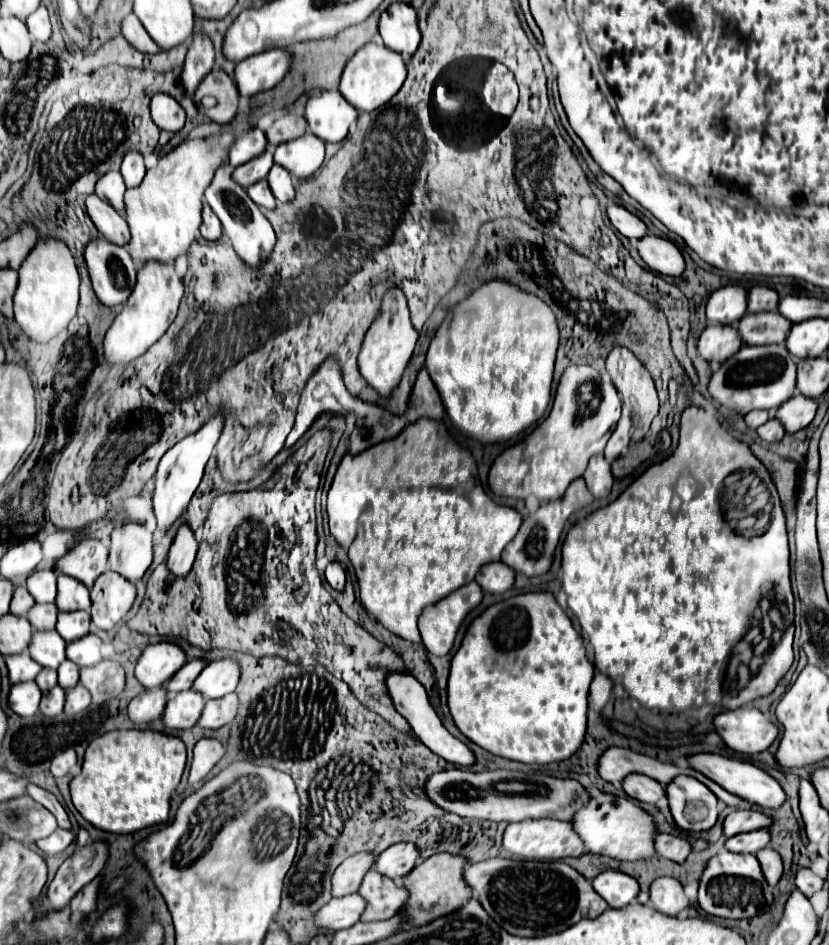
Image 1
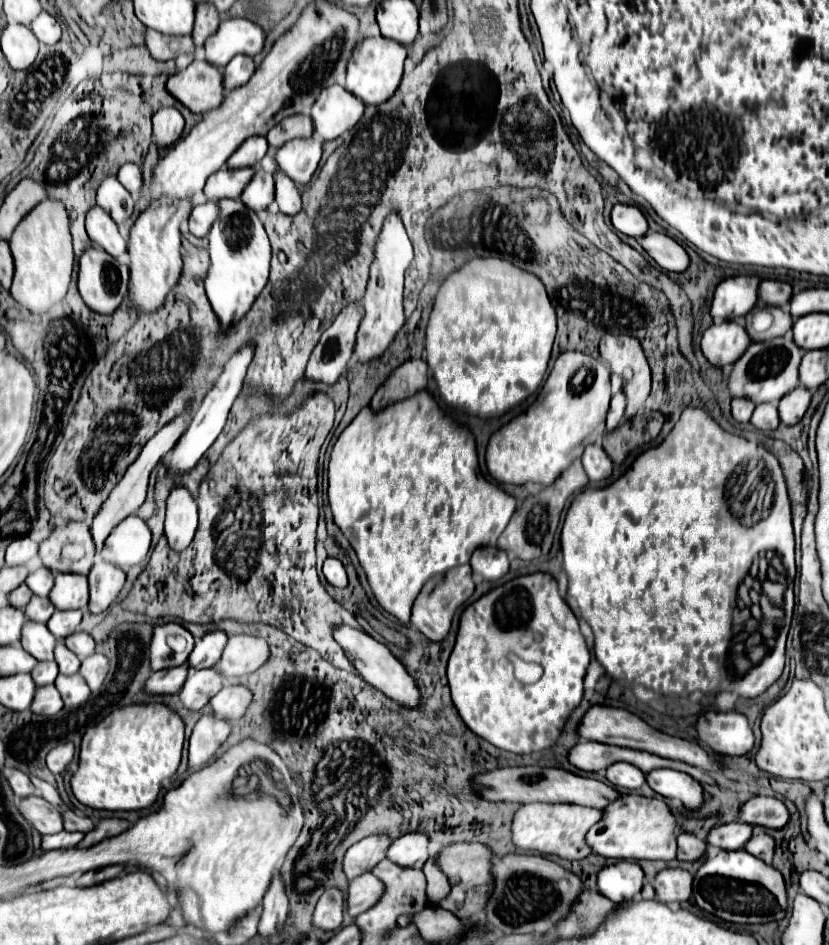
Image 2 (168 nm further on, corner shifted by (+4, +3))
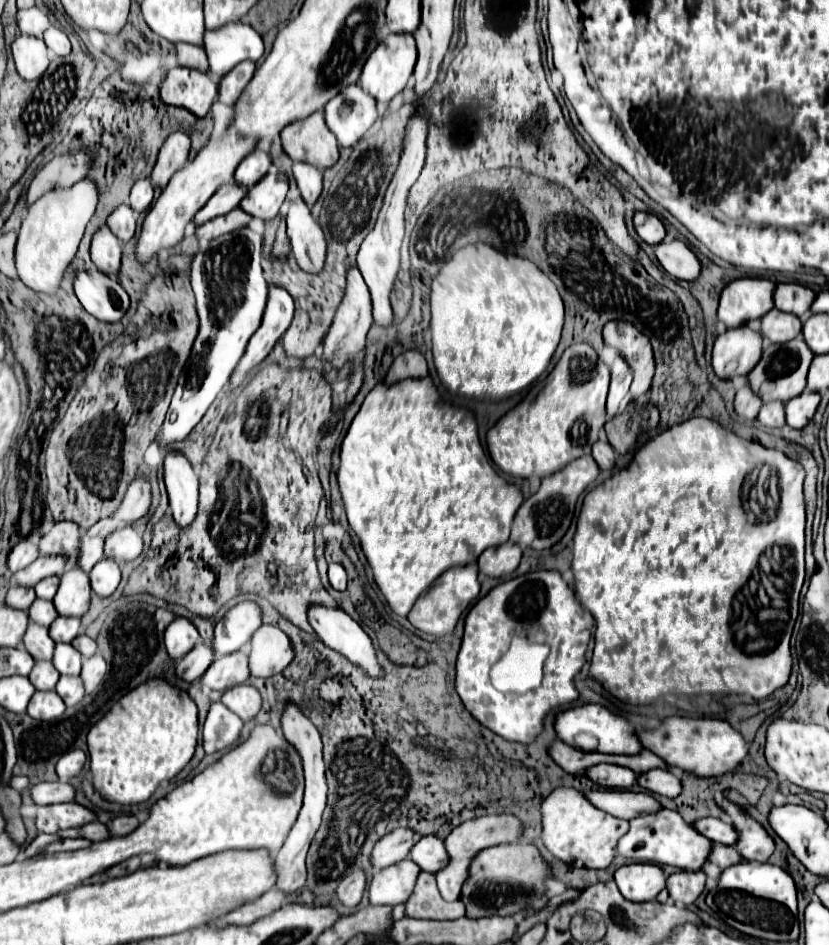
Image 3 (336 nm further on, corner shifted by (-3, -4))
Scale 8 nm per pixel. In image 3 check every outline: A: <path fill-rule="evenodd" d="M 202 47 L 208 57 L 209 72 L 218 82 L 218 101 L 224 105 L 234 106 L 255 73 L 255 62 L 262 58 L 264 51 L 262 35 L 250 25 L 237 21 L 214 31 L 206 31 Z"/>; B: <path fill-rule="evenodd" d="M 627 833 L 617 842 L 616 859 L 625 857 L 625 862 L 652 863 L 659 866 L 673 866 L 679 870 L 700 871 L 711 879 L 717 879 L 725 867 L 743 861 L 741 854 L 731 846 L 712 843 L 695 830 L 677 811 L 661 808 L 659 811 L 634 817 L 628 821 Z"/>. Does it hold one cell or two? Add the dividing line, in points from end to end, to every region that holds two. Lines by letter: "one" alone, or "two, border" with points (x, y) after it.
A: two, border (254, 62), (243, 60), (217, 79)
B: two, border (712, 843), (700, 867), (701, 869)

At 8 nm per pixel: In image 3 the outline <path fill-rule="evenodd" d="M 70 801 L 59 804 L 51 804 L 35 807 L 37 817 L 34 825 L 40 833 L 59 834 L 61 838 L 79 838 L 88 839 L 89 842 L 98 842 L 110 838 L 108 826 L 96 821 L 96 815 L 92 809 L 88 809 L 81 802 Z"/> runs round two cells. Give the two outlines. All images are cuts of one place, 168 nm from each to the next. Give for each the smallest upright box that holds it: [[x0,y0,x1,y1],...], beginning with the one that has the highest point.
[[34,801,96,834],[58,821,110,842]]

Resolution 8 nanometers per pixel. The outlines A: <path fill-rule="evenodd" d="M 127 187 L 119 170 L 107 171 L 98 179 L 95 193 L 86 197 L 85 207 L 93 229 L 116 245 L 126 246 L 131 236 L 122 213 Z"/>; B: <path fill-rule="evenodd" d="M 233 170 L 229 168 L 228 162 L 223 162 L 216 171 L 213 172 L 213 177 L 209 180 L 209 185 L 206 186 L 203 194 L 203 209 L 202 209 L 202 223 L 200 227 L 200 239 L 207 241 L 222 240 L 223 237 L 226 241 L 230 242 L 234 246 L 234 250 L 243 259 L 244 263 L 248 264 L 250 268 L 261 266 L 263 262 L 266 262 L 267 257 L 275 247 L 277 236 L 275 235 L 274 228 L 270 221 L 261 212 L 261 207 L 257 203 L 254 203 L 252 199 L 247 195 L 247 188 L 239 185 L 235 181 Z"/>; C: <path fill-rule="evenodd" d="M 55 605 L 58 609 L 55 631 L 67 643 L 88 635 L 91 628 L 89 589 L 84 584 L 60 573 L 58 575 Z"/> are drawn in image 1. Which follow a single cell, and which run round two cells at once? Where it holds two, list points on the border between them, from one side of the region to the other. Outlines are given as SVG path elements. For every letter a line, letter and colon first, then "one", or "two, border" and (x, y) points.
A: two, border (94, 194), (97, 194), (121, 212)
B: two, border (204, 203), (220, 221), (223, 236)
C: two, border (59, 612), (79, 609), (88, 612)

